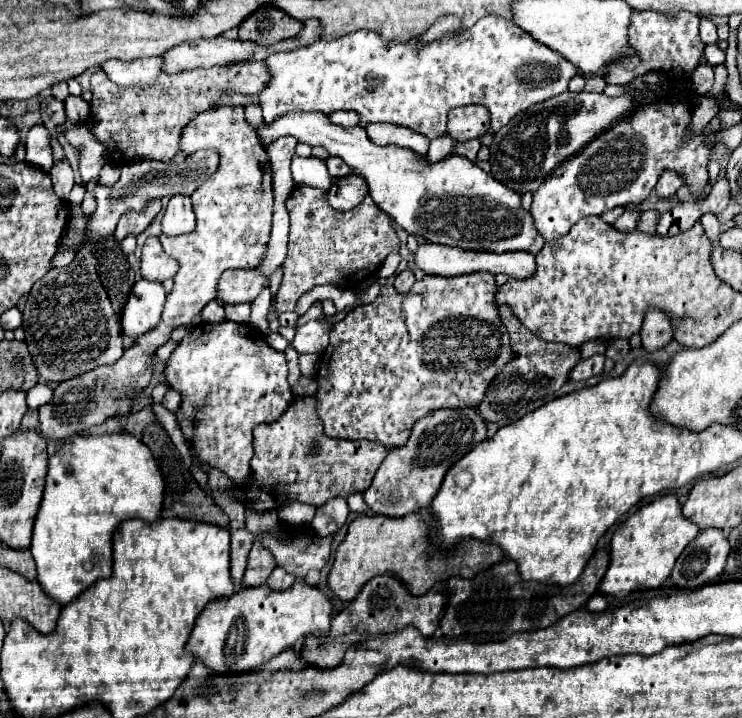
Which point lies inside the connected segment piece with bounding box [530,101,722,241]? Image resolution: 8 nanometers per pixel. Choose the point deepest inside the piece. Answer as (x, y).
(620, 167)

